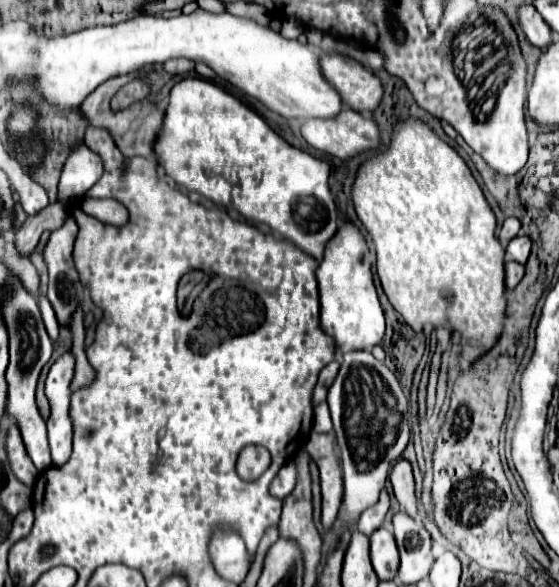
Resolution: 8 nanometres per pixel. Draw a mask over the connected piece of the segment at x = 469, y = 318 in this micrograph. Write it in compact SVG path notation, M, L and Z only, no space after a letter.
M406 117L394 123L392 127L392 137L390 137L390 145L384 153L374 155L372 159L364 161L358 171L356 171L356 179L352 183L352 203L356 209L358 219L362 221L362 225L366 227L366 231L372 235L374 247L376 247L376 273L380 277L382 289L388 297L388 301L392 303L392 307L404 317L404 321L414 329L420 331L426 323L430 323L432 327L452 327L454 331L462 333L462 369L470 365L470 361L478 359L484 351L488 351L500 337L502 327L504 327L504 309L506 309L506 297L504 297L504 249L500 245L500 241L494 235L494 227L496 227L496 217L490 209L490 205L484 199L484 193L480 189L480 185L476 183L476 179L472 177L468 165L464 163L464 159L448 145L444 143L422 119L418 117Z

